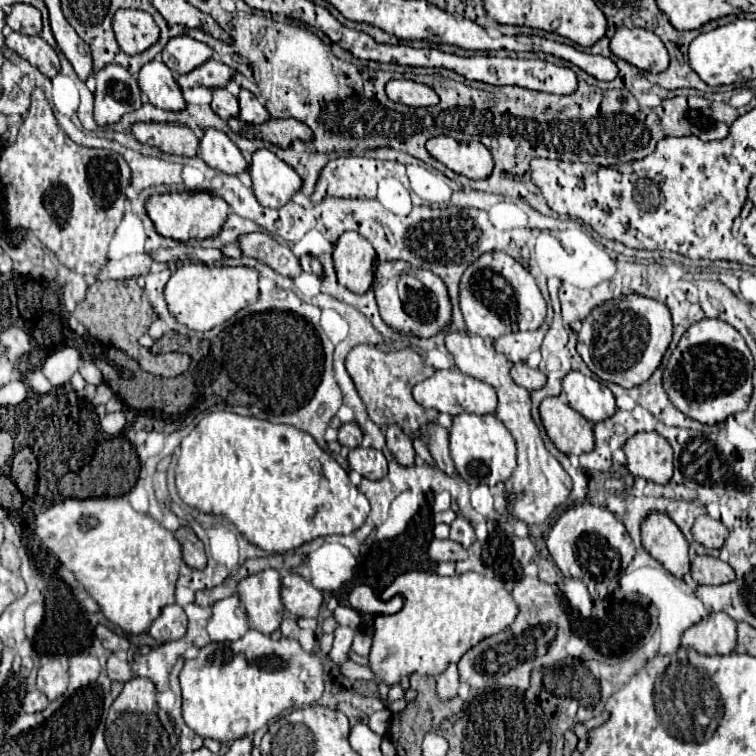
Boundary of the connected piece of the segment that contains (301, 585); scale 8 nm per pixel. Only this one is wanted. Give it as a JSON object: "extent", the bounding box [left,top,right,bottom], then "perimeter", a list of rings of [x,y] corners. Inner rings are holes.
{"extent":[282,574,322,618],"perimeter":[[[288,574],[282,578],[282,604],[298,618],[316,618],[322,604],[322,592],[306,582],[300,574]]]}

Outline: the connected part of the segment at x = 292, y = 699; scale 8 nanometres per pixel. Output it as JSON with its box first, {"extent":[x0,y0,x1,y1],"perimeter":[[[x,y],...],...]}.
{"extent":[180,630,324,742],"perimeter":[[[248,630],[236,642],[210,642],[198,650],[194,660],[186,660],[180,672],[182,688],[182,716],[184,722],[202,738],[214,738],[218,742],[232,742],[242,736],[250,736],[266,722],[280,716],[284,710],[314,704],[324,690],[324,670],[320,658],[302,650],[296,640],[280,638],[272,640],[258,630]]]}

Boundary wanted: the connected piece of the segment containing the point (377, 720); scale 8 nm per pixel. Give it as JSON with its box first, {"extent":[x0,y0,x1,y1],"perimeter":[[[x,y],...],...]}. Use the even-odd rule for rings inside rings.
{"extent":[368,708,390,736],"perimeter":[[[384,708],[384,710],[378,710],[378,712],[374,712],[372,716],[370,716],[370,720],[368,720],[368,726],[376,732],[376,734],[380,734],[380,736],[384,736],[386,734],[386,730],[390,728],[390,712],[388,712],[388,708]]]}

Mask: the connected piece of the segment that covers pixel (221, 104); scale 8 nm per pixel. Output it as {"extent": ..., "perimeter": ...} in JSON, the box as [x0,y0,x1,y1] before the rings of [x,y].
{"extent":[212,88,240,120],"perimeter":[[[216,88],[214,90],[214,98],[212,98],[212,110],[222,118],[222,120],[230,120],[234,116],[238,116],[240,108],[238,108],[238,98],[232,96],[226,88]]]}

